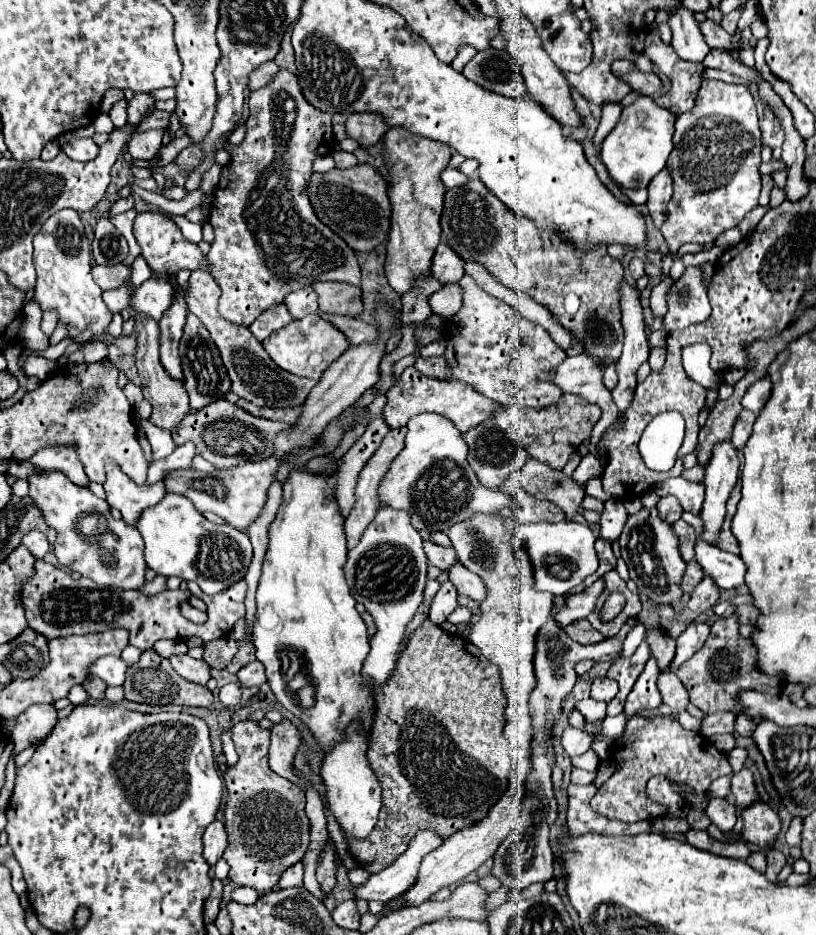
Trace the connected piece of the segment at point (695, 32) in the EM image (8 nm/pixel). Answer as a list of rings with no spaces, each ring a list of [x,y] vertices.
[[[683,4],[677,6],[675,12],[669,14],[667,24],[673,32],[671,46],[675,48],[677,56],[689,62],[701,62],[707,56],[709,46],[705,44],[705,38],[701,34],[701,28],[699,28],[699,22],[695,20],[693,10],[685,8]]]

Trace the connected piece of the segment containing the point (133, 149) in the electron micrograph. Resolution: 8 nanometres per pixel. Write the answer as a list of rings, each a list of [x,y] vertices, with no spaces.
[[[169,126],[159,130],[137,130],[127,144],[129,154],[135,160],[151,160],[161,150],[165,132],[169,132]]]

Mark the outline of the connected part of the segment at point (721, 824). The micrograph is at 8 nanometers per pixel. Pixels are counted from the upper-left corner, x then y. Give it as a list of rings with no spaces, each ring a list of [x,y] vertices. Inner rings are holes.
[[[711,798],[707,808],[705,808],[705,814],[719,830],[731,830],[735,826],[735,820],[737,820],[735,804],[727,802],[725,798]]]

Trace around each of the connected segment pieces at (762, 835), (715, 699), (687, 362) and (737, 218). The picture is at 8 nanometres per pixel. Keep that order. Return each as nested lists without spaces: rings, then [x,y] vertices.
[[[757,800],[749,808],[743,808],[741,818],[743,818],[743,840],[753,842],[757,846],[771,844],[781,830],[779,814],[763,800]]]
[[[735,614],[727,618],[717,618],[711,626],[711,634],[701,650],[693,654],[681,668],[677,670],[677,676],[685,684],[689,692],[691,704],[695,704],[703,714],[715,714],[715,712],[733,712],[743,714],[747,712],[739,704],[741,690],[755,690],[761,694],[779,696],[783,692],[783,676],[769,676],[763,674],[757,668],[757,646],[751,638],[743,638],[739,634],[739,618]]]
[[[693,344],[683,348],[683,368],[687,376],[703,388],[711,388],[717,384],[717,372],[711,370],[709,358],[711,348],[707,344]]]
[[[705,80],[697,92],[695,108],[677,116],[673,134],[673,152],[669,156],[669,174],[673,178],[673,198],[669,202],[669,216],[661,226],[661,232],[671,252],[677,252],[681,244],[713,244],[715,238],[737,226],[749,210],[757,206],[761,192],[761,132],[757,124],[755,100],[745,84],[727,84],[721,80]]]

